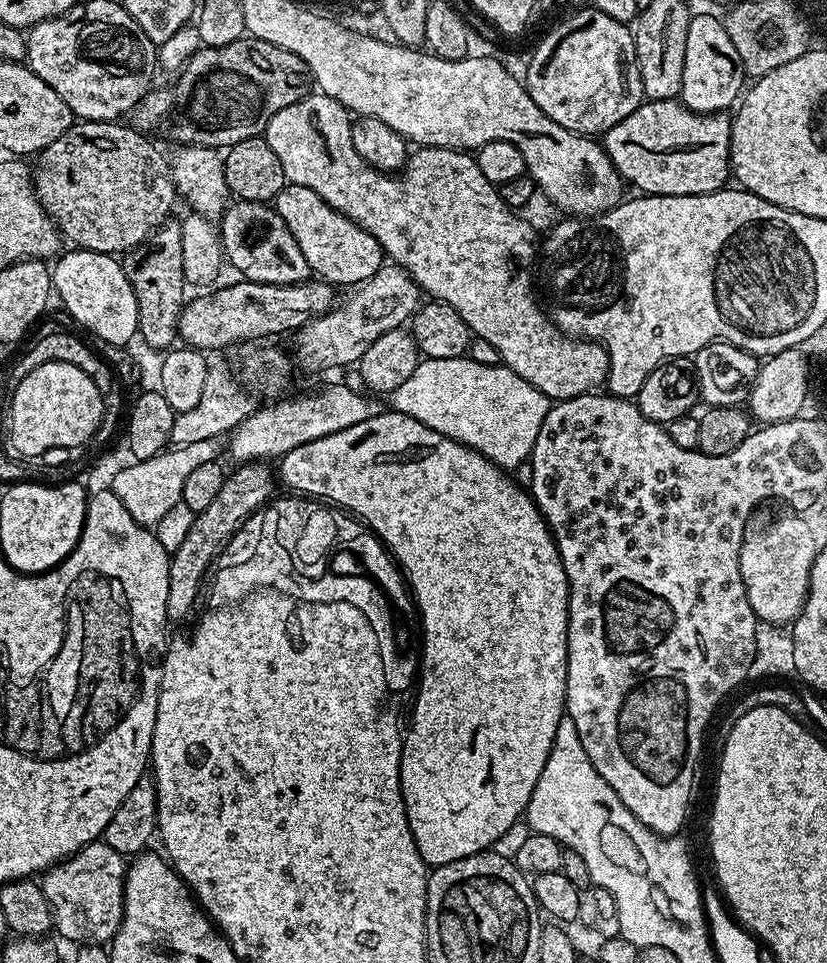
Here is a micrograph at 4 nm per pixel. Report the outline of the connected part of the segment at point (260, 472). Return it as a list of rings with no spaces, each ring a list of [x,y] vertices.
[[[264,462],[241,463],[237,472],[225,475],[222,490],[214,497],[214,502],[206,510],[195,513],[192,525],[182,546],[170,553],[168,562],[168,593],[166,610],[169,621],[184,620],[188,611],[196,604],[202,588],[202,578],[208,568],[217,563],[217,556],[227,546],[228,540],[243,526],[245,520],[261,511],[273,499],[272,476],[268,473],[269,465]]]

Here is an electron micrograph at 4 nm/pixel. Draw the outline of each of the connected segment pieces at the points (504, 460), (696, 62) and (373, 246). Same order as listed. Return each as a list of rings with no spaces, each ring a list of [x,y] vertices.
[[[467,355],[437,360],[421,359],[414,374],[410,374],[410,378],[402,382],[402,386],[391,392],[390,400],[395,411],[430,426],[430,430],[438,430],[438,434],[446,434],[475,452],[480,452],[487,460],[505,470],[513,470],[531,457],[538,430],[542,430],[542,422],[550,407],[548,396],[542,394],[542,390],[530,386],[526,378],[514,374],[514,370],[504,367],[501,363],[474,362]]]
[[[697,11],[686,30],[686,62],[682,66],[679,99],[695,112],[724,112],[741,99],[746,88],[744,82],[746,75],[743,64],[726,32],[723,19],[719,15],[716,17]]]
[[[285,183],[283,190],[276,196],[274,207],[282,222],[286,222],[290,234],[294,234],[298,250],[306,254],[309,269],[324,283],[359,286],[384,267],[386,257],[379,242],[361,224],[355,224],[331,208],[321,196],[314,194],[314,190]]]

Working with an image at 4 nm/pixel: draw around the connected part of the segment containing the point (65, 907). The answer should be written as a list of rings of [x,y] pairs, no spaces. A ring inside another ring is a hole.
[[[103,842],[87,844],[59,864],[52,865],[43,873],[42,887],[52,911],[55,931],[60,931],[68,940],[77,940],[80,946],[111,941],[124,917],[125,879],[126,857]]]

